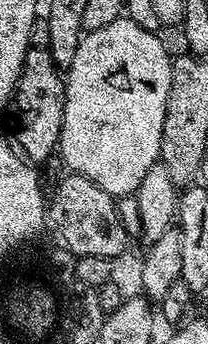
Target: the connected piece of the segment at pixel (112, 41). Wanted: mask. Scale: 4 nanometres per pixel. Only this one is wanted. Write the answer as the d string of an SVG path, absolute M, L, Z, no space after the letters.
M121 18L80 37L78 54L66 69L64 85L64 117L58 156L64 159L65 169L90 178L102 190L114 197L136 193L146 170L158 163L162 142L162 122L166 118L166 98L170 94L173 57L168 56L161 37L142 30L138 22Z

